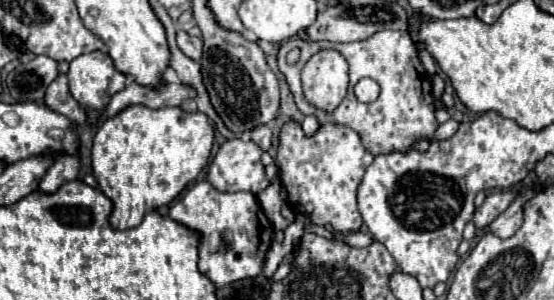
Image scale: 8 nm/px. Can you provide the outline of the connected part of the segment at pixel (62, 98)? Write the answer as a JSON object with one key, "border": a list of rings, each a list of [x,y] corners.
{"border":[[[59,73],[59,77],[47,87],[45,93],[45,103],[49,109],[69,117],[75,123],[85,123],[85,111],[81,109],[81,105],[71,97],[69,87],[67,87],[67,75]]]}

